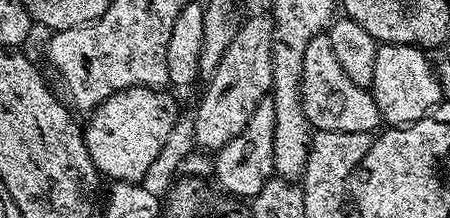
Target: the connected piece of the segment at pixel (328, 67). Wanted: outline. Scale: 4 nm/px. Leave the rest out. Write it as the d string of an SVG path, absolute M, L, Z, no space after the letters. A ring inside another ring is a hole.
M328 33L316 34L311 44L307 44L305 71L301 74L301 103L314 131L373 132L382 125L381 113L375 108L372 93L345 75L331 48Z

